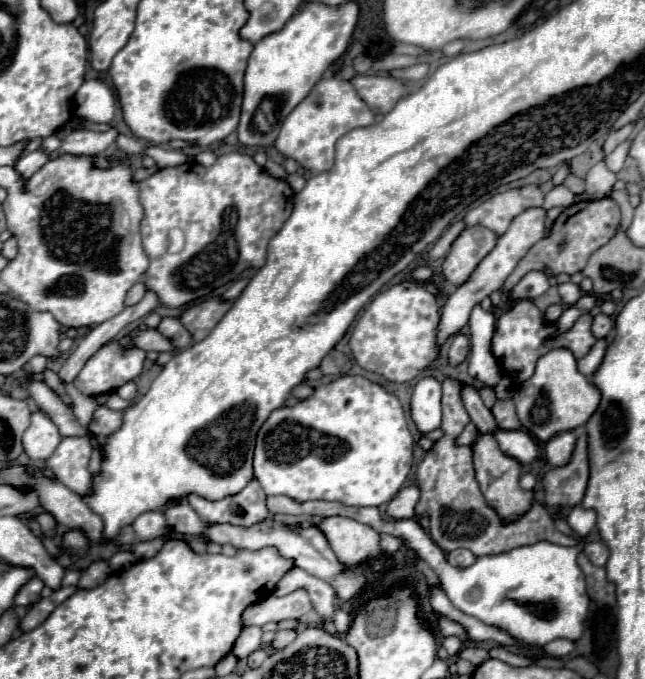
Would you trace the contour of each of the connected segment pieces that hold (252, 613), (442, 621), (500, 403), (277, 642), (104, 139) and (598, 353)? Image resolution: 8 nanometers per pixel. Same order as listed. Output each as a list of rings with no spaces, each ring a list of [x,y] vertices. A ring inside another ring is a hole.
[[[296,590],[288,596],[268,594],[266,598],[250,604],[242,614],[242,626],[264,626],[268,622],[280,622],[288,618],[302,618],[310,612],[306,590]]]
[[[438,616],[436,624],[438,624],[438,630],[440,630],[442,636],[458,636],[462,640],[468,640],[468,634],[460,624],[456,624],[456,622],[452,622],[452,620],[444,618],[444,616]]]
[[[508,398],[508,400],[496,400],[496,404],[492,406],[492,412],[494,412],[494,418],[498,422],[498,426],[502,430],[518,430],[522,428],[520,426],[520,420],[514,412],[514,402]]]
[[[278,630],[274,640],[272,640],[272,648],[284,648],[284,646],[288,646],[296,638],[296,634],[298,634],[296,630]]]
[[[110,128],[108,132],[92,132],[92,130],[76,130],[70,132],[58,150],[50,152],[50,160],[62,156],[62,154],[70,154],[70,156],[92,156],[92,154],[100,154],[104,152],[116,138],[116,130]]]
[[[598,340],[590,348],[590,352],[584,358],[578,360],[578,372],[584,374],[584,376],[592,376],[598,370],[598,366],[600,366],[600,362],[604,358],[604,352],[606,352],[606,342],[604,340]]]

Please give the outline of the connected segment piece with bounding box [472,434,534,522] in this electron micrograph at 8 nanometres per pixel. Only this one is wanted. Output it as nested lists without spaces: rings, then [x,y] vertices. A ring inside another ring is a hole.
[[[478,434],[472,448],[474,448],[476,480],[480,484],[480,490],[482,490],[482,496],[486,498],[486,502],[490,502],[490,506],[494,506],[494,510],[498,510],[498,516],[502,518],[502,522],[514,522],[514,518],[522,518],[522,514],[526,514],[526,510],[530,510],[530,506],[534,502],[534,494],[526,492],[518,486],[520,464],[498,448],[498,442],[492,434]]]

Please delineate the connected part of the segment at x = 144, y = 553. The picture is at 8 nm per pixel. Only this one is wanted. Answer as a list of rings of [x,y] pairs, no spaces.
[[[156,538],[156,540],[150,540],[150,542],[138,542],[138,544],[134,544],[134,556],[138,560],[154,558],[154,554],[158,554],[162,544],[164,544],[164,538]]]

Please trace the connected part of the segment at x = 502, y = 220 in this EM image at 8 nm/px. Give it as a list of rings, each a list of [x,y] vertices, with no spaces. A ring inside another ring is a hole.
[[[524,186],[520,190],[508,190],[508,192],[492,196],[478,208],[466,212],[466,216],[462,218],[464,228],[480,224],[488,230],[494,230],[498,236],[502,236],[518,214],[522,214],[528,208],[536,208],[542,202],[544,202],[544,194],[538,190],[538,186]]]

